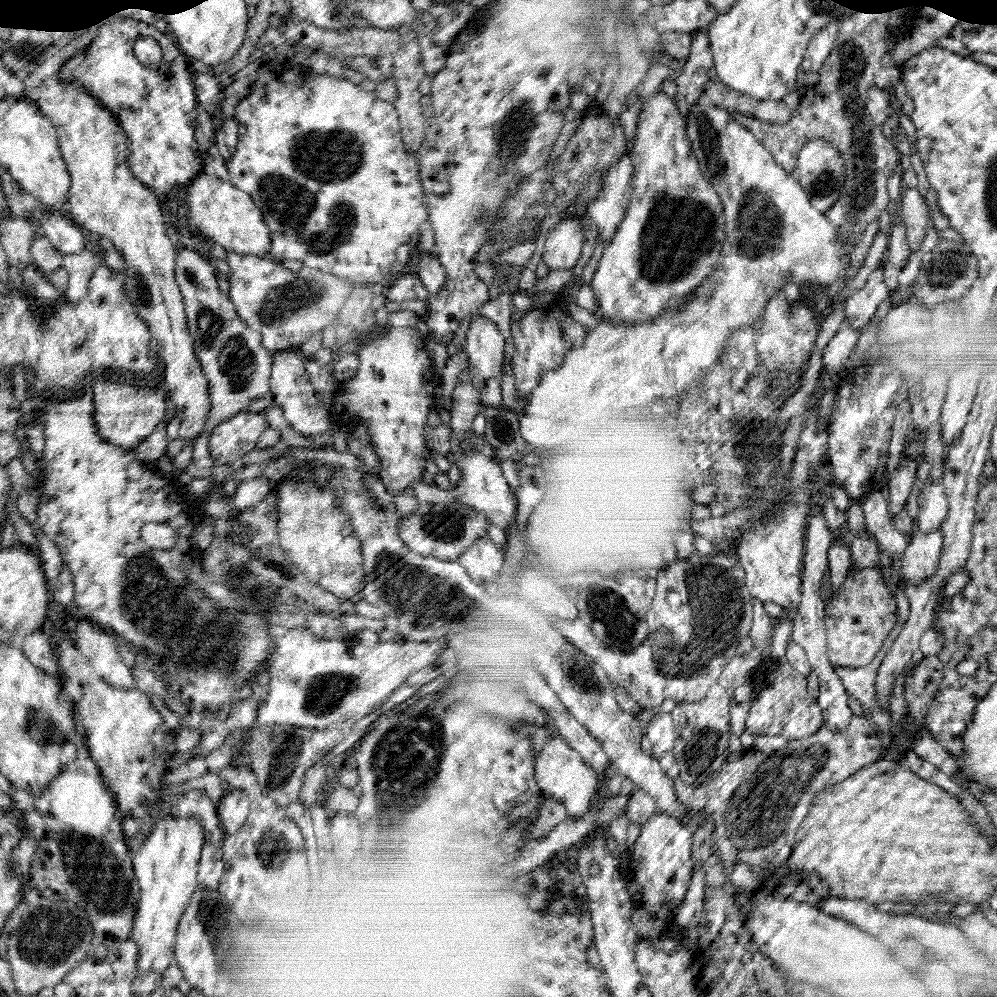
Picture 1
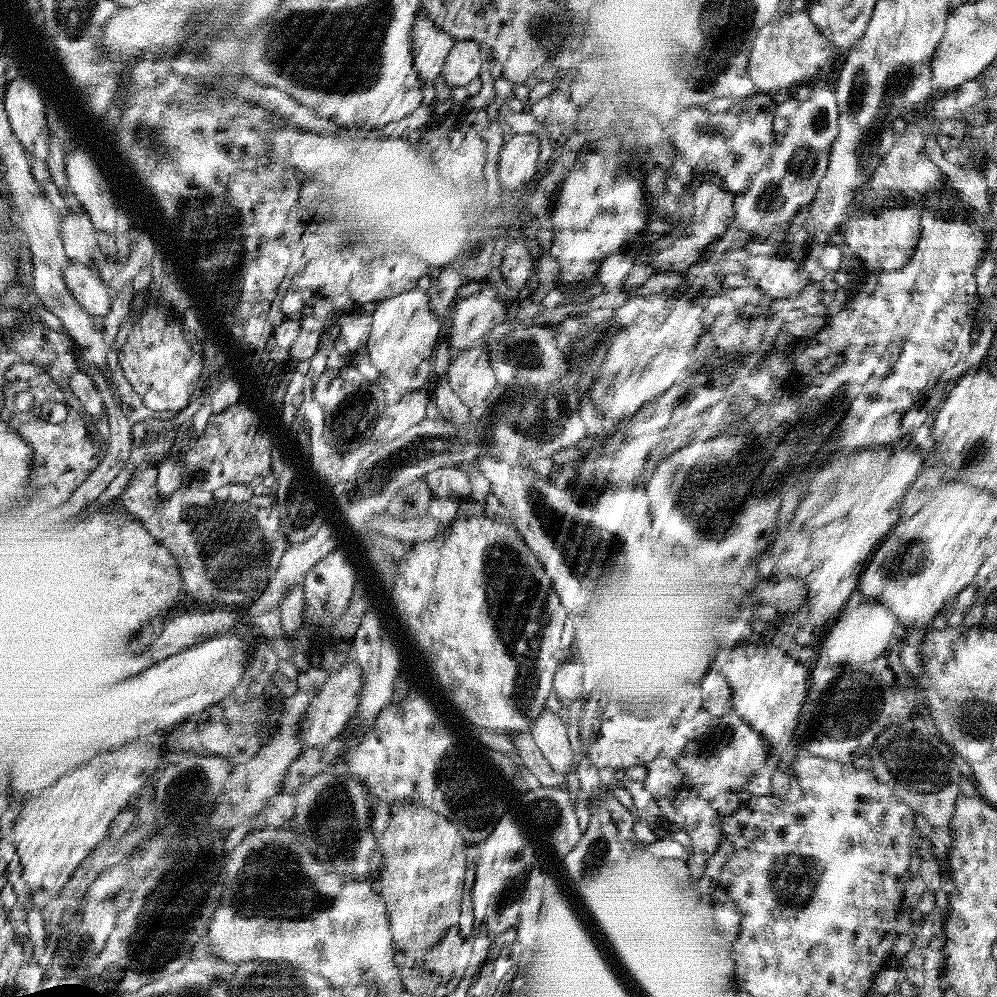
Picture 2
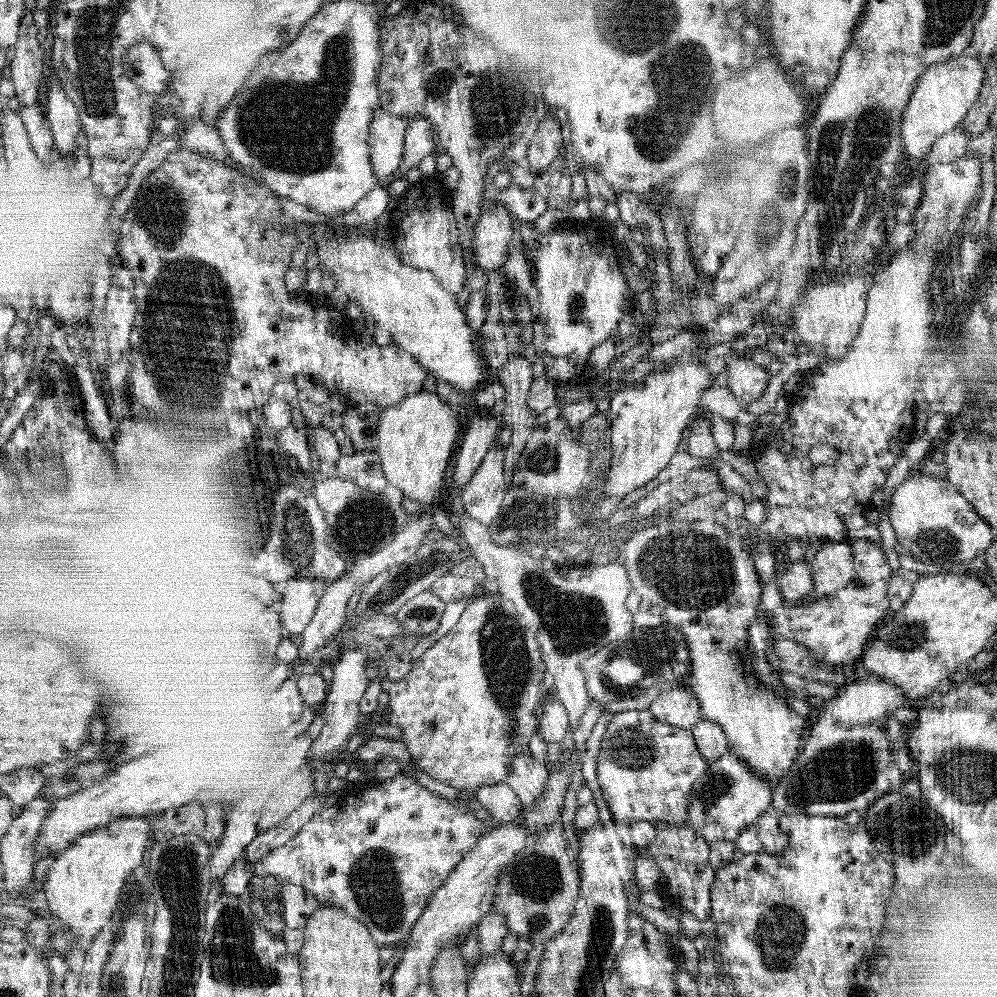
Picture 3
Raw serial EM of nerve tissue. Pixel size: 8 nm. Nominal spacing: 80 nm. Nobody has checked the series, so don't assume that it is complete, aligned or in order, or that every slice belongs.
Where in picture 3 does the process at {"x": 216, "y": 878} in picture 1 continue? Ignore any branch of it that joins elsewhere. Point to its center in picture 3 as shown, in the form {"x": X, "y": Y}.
{"x": 712, "y": 743}

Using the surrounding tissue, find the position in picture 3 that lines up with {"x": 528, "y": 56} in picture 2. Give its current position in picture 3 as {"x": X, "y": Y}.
{"x": 480, "y": 132}

